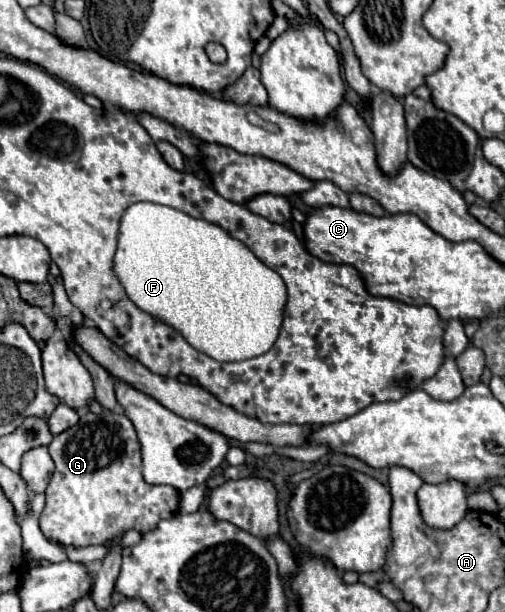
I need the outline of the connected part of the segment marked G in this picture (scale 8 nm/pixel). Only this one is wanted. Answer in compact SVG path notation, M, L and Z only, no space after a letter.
M103 409L101 415L85 413L77 425L59 433L49 443L55 463L45 491L45 509L39 517L41 531L65 545L103 545L127 529L147 533L161 519L173 517L179 493L169 485L147 485L141 475L141 449L133 423L123 411Z

